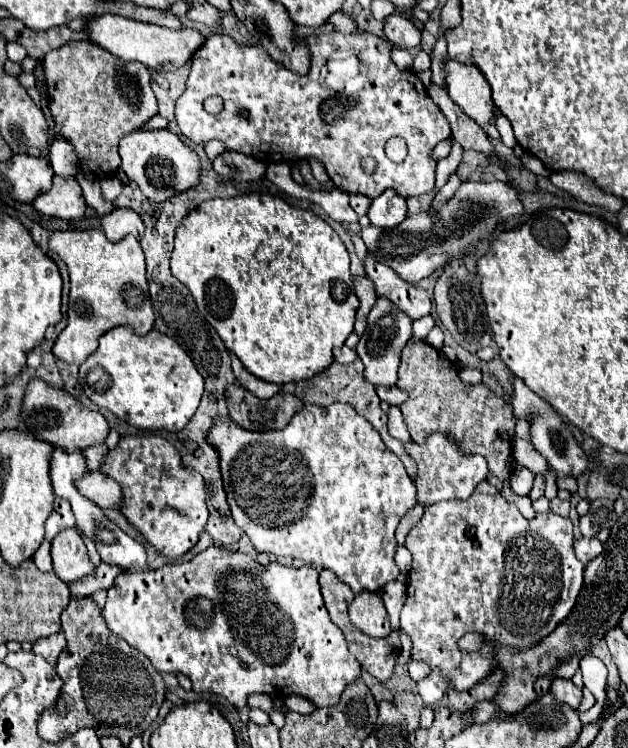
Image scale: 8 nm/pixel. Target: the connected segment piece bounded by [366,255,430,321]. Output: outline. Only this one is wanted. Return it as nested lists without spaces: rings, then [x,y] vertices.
[[[370,255],[366,259],[366,273],[370,275],[374,283],[378,297],[386,297],[402,313],[406,313],[412,321],[422,319],[430,313],[430,297],[426,295],[426,291],[410,283],[402,283],[390,267],[376,263]]]

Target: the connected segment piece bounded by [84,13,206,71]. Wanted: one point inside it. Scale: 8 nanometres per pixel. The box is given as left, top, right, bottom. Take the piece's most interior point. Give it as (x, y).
(157, 47)

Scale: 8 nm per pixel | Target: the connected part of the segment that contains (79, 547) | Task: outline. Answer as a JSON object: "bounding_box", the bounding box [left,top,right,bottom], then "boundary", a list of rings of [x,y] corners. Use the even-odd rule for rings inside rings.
{"bounding_box":[50,527,94,583],"boundary":[[[66,527],[52,539],[50,557],[56,577],[64,583],[74,583],[94,573],[94,565],[88,559],[86,545],[76,527]]]}

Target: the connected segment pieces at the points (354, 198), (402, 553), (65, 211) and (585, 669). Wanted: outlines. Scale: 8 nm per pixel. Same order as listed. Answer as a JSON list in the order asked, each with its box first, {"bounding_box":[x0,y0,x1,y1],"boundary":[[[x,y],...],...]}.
[{"bounding_box":[350,195,370,215],"boundary":[[[350,195],[350,205],[358,215],[366,215],[366,211],[370,207],[370,199],[364,195]]]},{"bounding_box":[394,545,412,573],"boundary":[[[398,545],[394,559],[396,559],[396,565],[400,567],[400,571],[402,571],[402,573],[408,573],[408,571],[410,571],[410,565],[412,565],[412,555],[410,555],[410,551],[408,551],[404,545]]]},{"bounding_box":[32,175,86,219],"boundary":[[[54,175],[52,189],[38,195],[32,205],[38,213],[58,219],[80,219],[86,211],[86,201],[78,181],[60,175]]]},{"bounding_box":[580,653,606,705],"boundary":[[[592,653],[585,655],[580,660],[580,669],[582,669],[582,677],[584,687],[590,689],[596,697],[596,705],[602,705],[606,699],[606,665]]]}]

